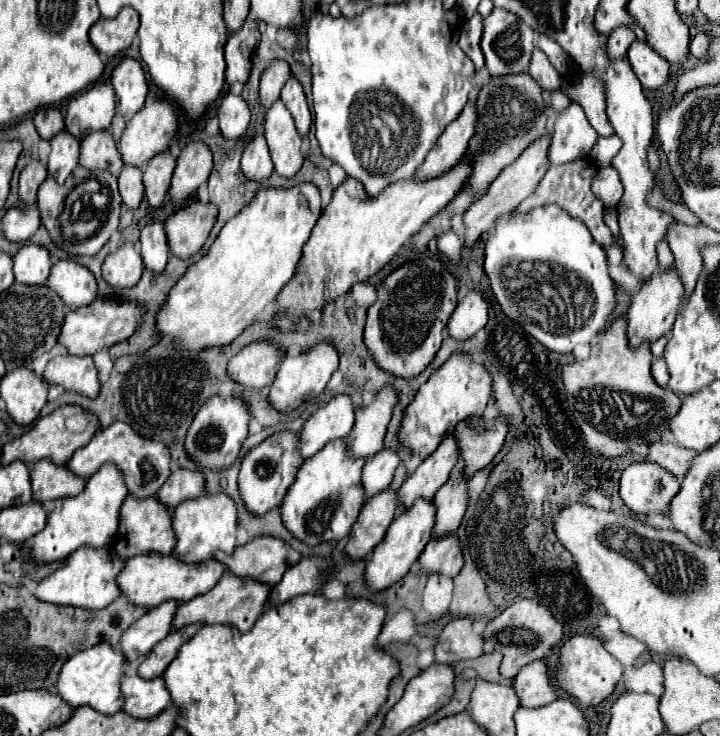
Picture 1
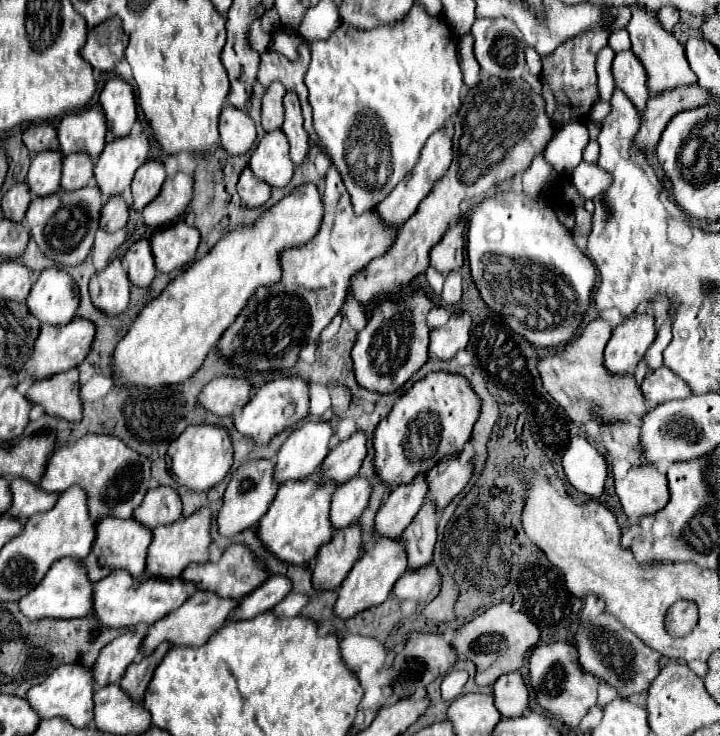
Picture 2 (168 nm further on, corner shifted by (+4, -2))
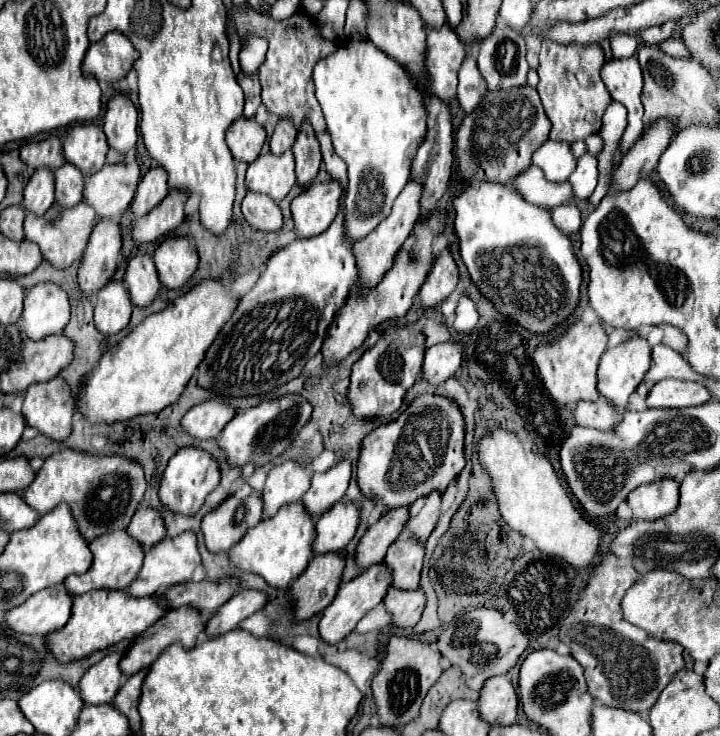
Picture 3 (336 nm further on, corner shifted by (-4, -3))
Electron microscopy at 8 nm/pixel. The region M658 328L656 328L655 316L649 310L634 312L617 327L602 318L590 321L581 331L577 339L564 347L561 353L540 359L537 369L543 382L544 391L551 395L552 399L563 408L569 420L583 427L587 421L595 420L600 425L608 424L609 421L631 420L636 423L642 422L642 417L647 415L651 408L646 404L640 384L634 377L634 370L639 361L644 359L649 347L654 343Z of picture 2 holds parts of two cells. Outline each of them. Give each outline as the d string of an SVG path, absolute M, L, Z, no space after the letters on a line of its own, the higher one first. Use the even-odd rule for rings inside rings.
M651 311L634 312L623 323L612 328L611 338L605 346L604 367L611 374L626 375L634 372L654 343L657 331L655 316Z
M602 318L590 321L588 325L581 331L577 339L564 347L561 353L551 355L540 359L537 369L540 373L540 379L543 382L544 391L551 395L552 399L563 408L569 420L583 427L587 421L595 420L600 425L608 424L609 421L631 420L636 423L642 422L642 417L647 415L651 408L646 404L643 391L640 389L640 384L637 383L634 377L634 372L626 375L611 374L604 367L604 352L605 346L609 342L612 334L612 325Z

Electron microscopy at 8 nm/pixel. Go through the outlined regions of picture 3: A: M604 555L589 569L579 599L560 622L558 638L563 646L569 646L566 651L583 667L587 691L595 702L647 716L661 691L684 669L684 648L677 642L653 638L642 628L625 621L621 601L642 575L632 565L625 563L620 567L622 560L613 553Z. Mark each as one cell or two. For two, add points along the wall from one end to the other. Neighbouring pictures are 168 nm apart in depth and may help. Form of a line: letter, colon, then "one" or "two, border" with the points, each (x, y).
A: one

